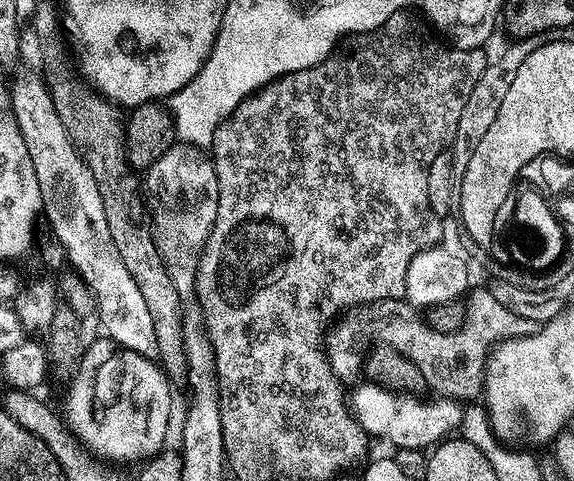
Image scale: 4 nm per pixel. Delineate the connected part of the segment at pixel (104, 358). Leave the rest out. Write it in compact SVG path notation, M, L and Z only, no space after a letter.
M99 338L88 346L68 387L64 411L66 427L83 449L99 461L145 462L157 456L167 443L170 411L174 408L170 397L172 385L151 357L122 348L109 338Z

